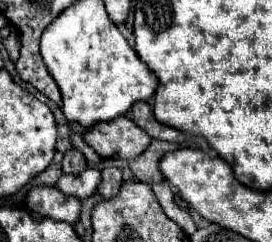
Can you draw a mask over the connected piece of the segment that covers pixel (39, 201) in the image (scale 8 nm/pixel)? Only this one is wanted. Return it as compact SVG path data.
M40 185L32 187L26 195L26 205L30 211L52 217L56 221L66 221L66 223L76 223L80 215L80 201L76 197L66 197L60 189Z

